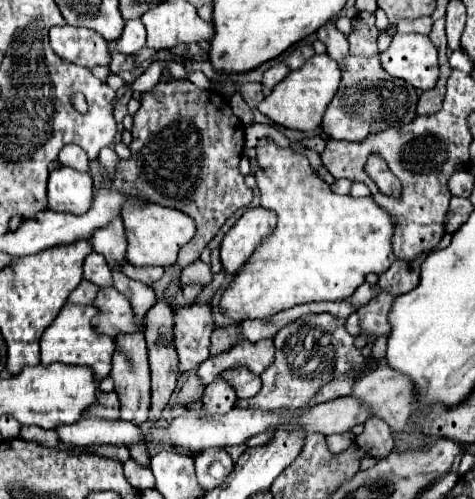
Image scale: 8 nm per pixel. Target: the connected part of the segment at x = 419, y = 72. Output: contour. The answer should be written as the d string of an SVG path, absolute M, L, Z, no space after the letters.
M395 33L391 47L381 55L381 65L389 75L405 79L421 91L435 87L439 79L437 47L421 33Z

